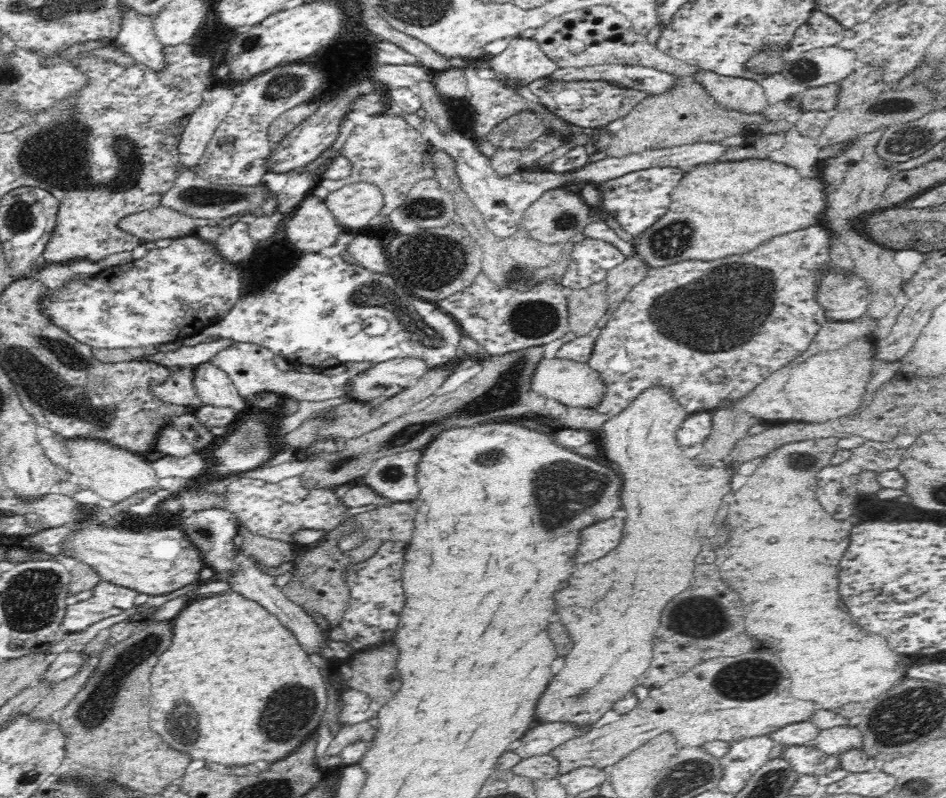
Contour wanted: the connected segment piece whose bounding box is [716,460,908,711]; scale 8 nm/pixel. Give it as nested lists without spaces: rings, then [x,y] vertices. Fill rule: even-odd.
[[[761,462],[728,502],[726,522],[730,526],[730,542],[716,550],[716,566],[722,580],[744,600],[746,618],[740,624],[744,622],[746,634],[762,648],[778,654],[778,660],[788,670],[792,678],[791,694],[800,700],[810,700],[818,708],[837,711],[846,702],[866,702],[888,692],[896,680],[904,678],[908,664],[902,662],[904,656],[888,648],[882,636],[854,626],[848,612],[838,608],[838,566],[832,564],[838,564],[846,552],[850,530],[858,524],[858,516],[844,522],[834,520],[814,496],[816,482],[814,468],[800,470],[786,462]]]

